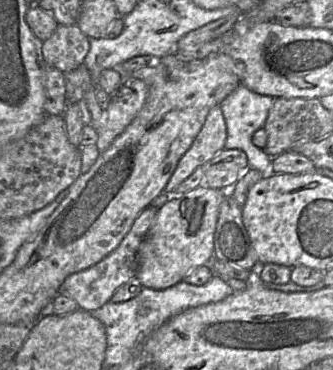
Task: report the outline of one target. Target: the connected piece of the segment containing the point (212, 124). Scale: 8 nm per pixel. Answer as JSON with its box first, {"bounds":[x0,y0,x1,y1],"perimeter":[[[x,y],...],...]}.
{"bounds":[163,106,227,194],"perimeter":[[[220,106],[213,107],[191,147],[183,155],[168,181],[163,193],[174,194],[178,186],[196,169],[212,160],[225,149],[227,138],[226,122]]]}

